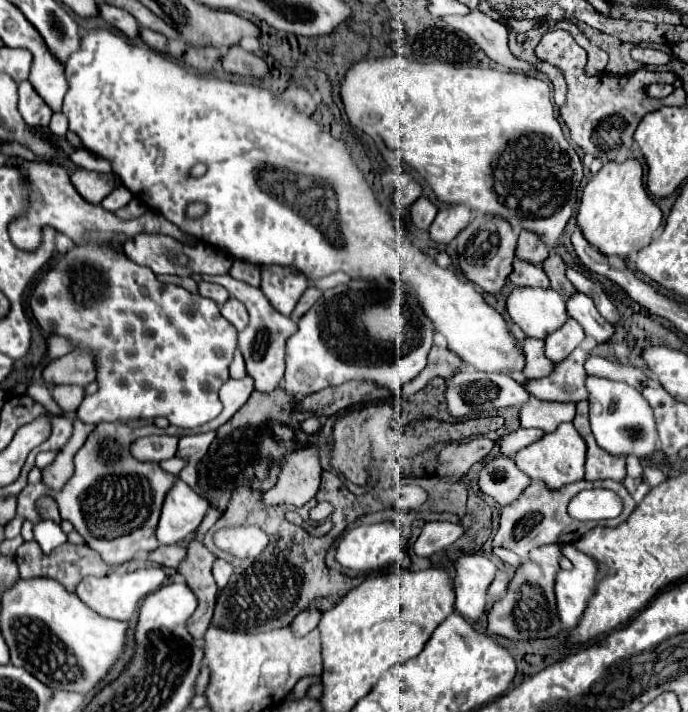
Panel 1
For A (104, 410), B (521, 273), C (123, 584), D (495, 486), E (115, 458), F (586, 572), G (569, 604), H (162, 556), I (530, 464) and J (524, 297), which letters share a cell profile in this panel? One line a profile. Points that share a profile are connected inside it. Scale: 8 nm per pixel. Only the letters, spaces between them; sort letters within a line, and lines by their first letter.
A
B
C
D
E
F G
H
I
J

